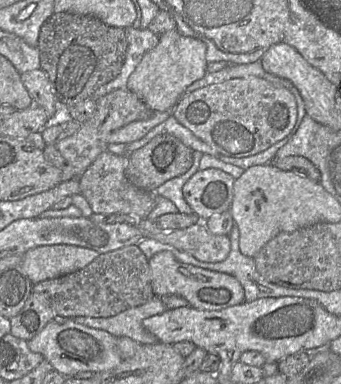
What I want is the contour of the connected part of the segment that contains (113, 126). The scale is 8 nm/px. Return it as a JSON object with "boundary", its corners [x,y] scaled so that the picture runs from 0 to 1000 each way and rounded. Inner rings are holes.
{"boundary":[[[372,229],[340,232],[282,260],[282,284],[261,310],[235,323],[223,346],[167,372],[161,380],[194,417],[196,430],[217,440],[217,464],[229,466],[264,427],[314,388],[317,354],[390,315],[428,313],[449,299],[437,281],[393,240]]]}

